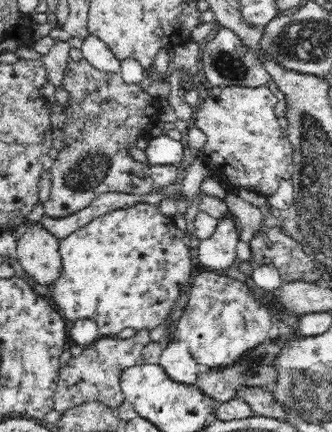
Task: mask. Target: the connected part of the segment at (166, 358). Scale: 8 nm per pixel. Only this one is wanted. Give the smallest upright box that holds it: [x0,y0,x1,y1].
[159,339,202,384]

